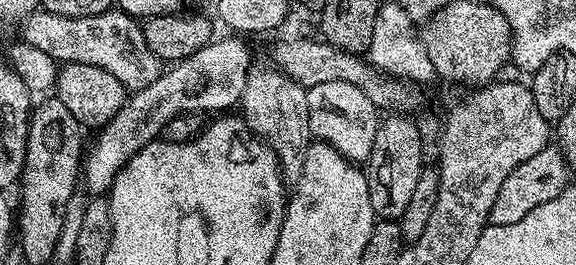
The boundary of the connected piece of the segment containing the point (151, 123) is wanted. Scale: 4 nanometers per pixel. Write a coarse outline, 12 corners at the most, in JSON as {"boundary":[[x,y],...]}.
{"boundary":[[243,37],[213,39],[133,91],[82,162],[91,195],[174,116],[239,105]]}

